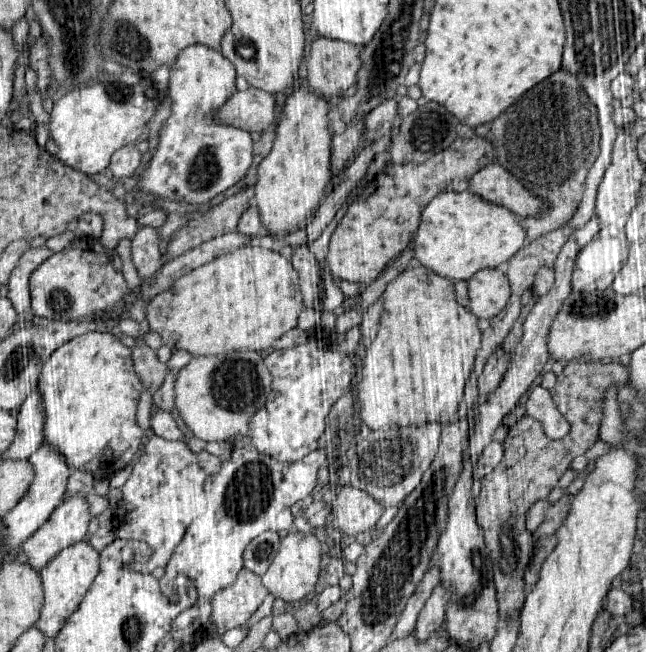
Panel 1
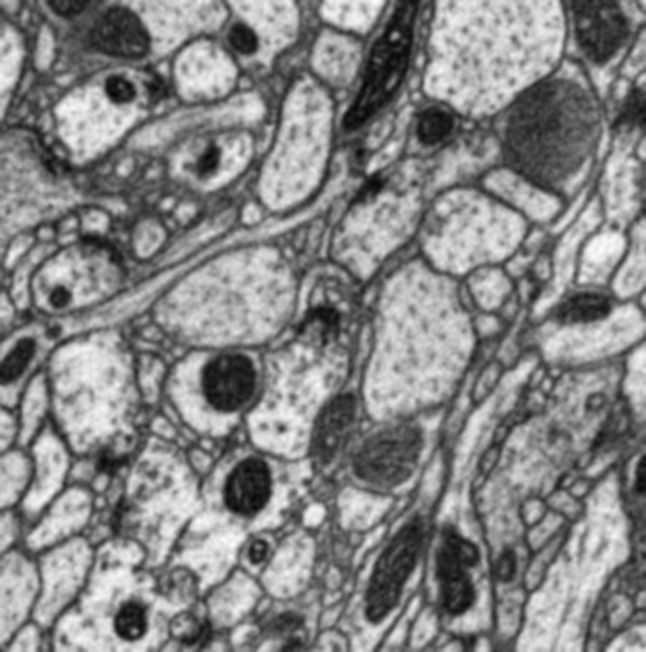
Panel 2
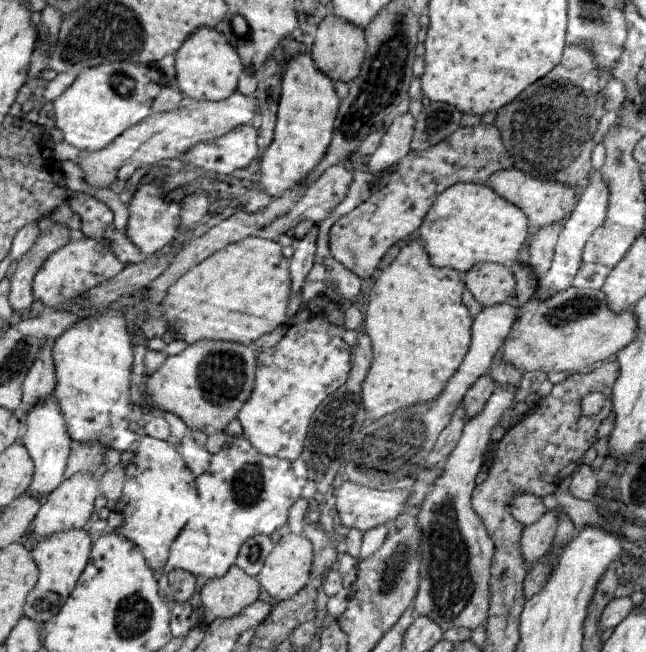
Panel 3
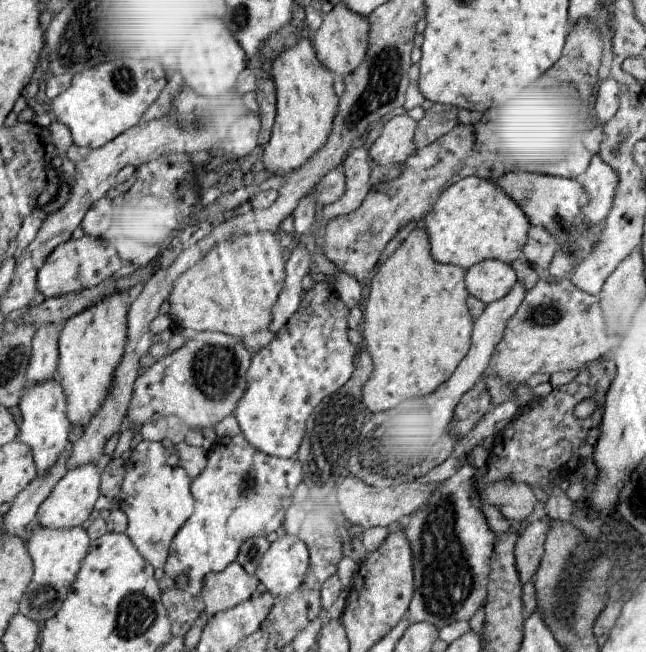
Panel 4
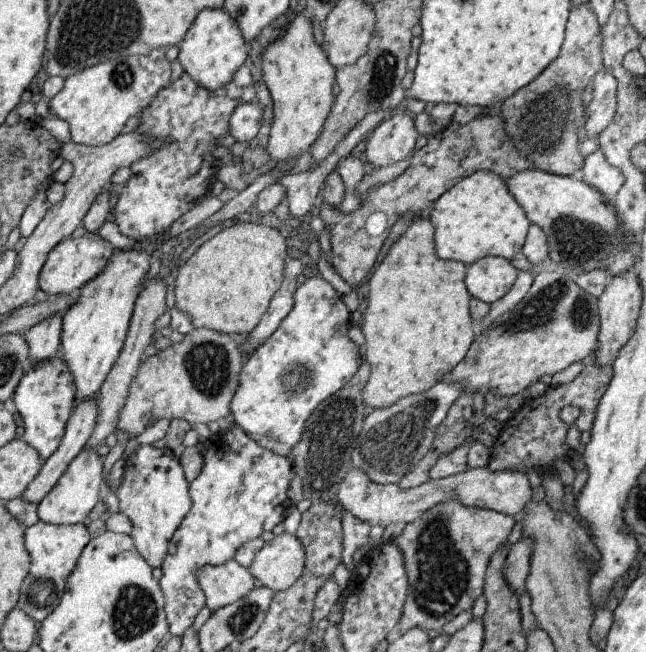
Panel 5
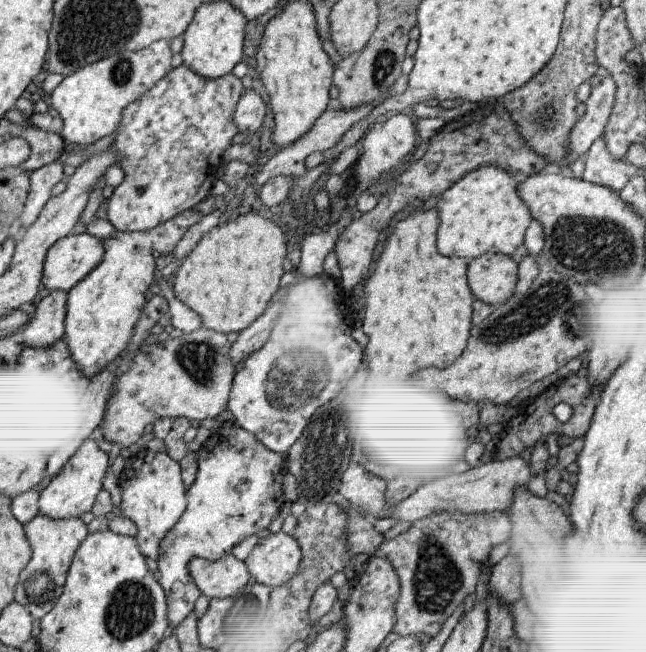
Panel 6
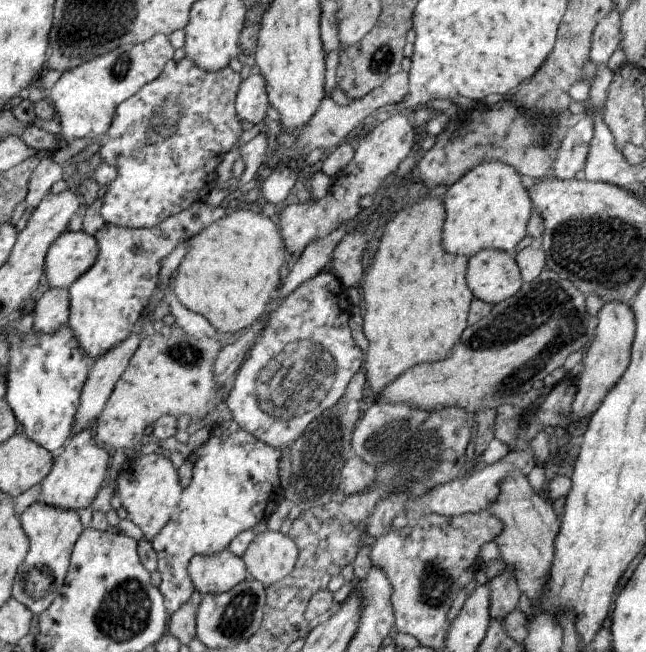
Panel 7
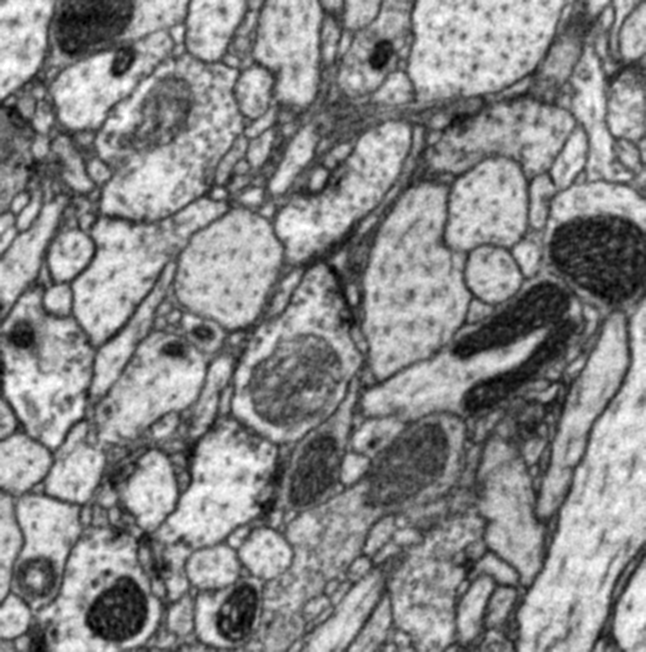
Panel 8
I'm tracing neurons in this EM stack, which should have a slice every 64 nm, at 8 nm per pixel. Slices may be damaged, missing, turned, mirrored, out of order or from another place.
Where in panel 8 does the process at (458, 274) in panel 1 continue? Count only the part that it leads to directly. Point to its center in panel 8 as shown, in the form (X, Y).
(489, 205)

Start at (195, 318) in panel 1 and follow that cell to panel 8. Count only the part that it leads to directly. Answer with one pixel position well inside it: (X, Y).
(226, 273)

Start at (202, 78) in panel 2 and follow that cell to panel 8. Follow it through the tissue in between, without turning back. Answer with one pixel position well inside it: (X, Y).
(214, 15)

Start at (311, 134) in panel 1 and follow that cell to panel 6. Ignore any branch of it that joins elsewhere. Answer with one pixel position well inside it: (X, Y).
(297, 73)

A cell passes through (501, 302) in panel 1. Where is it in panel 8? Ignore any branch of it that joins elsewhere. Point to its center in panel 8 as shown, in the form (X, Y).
(492, 274)

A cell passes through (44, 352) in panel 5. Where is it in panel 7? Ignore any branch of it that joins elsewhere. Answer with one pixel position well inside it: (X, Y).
(52, 310)

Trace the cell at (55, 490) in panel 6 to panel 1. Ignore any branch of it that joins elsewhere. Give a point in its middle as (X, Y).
(68, 525)

